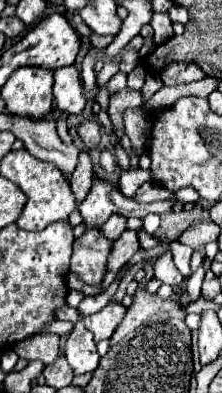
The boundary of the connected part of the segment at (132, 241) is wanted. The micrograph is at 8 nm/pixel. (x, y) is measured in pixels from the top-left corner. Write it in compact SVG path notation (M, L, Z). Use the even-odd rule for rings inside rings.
M124 231L116 241L114 241L114 247L112 247L112 253L108 257L108 263L110 263L110 273L106 275L106 281L102 281L102 287L104 291L110 287L110 283L114 281L118 269L130 261L130 257L140 249L140 243L138 243L138 233L136 231Z

